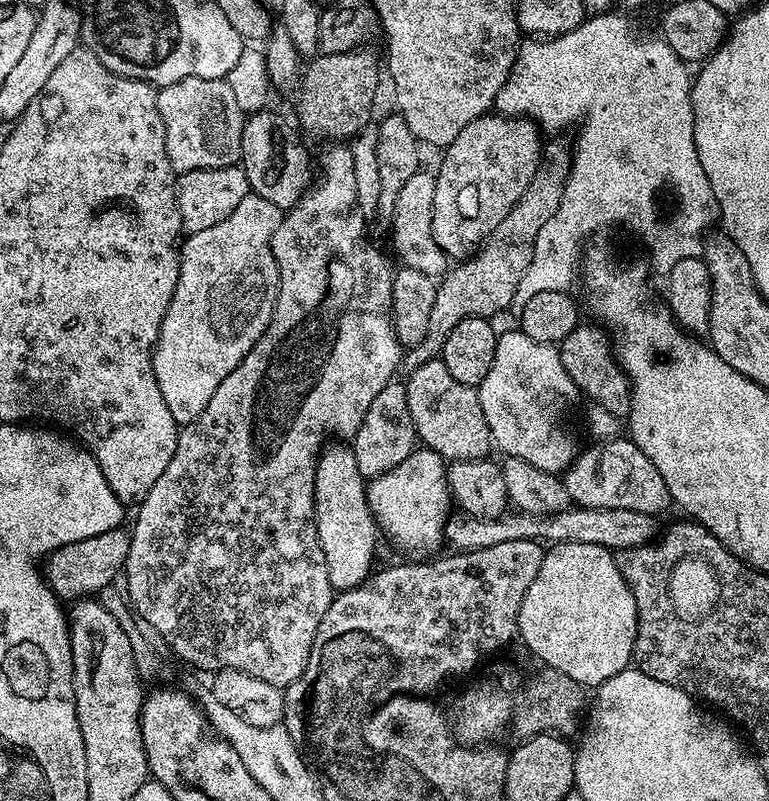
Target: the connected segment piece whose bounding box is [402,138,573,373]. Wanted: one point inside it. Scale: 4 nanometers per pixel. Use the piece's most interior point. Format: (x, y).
(484, 284)

